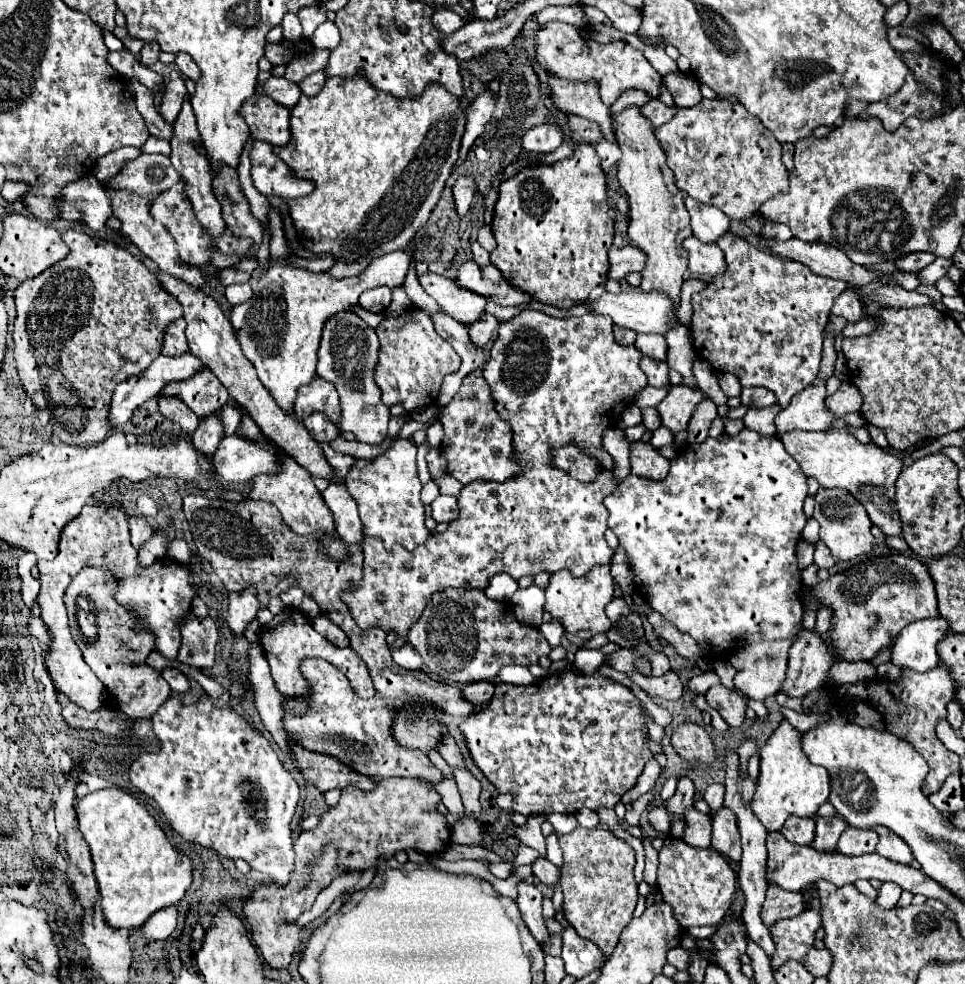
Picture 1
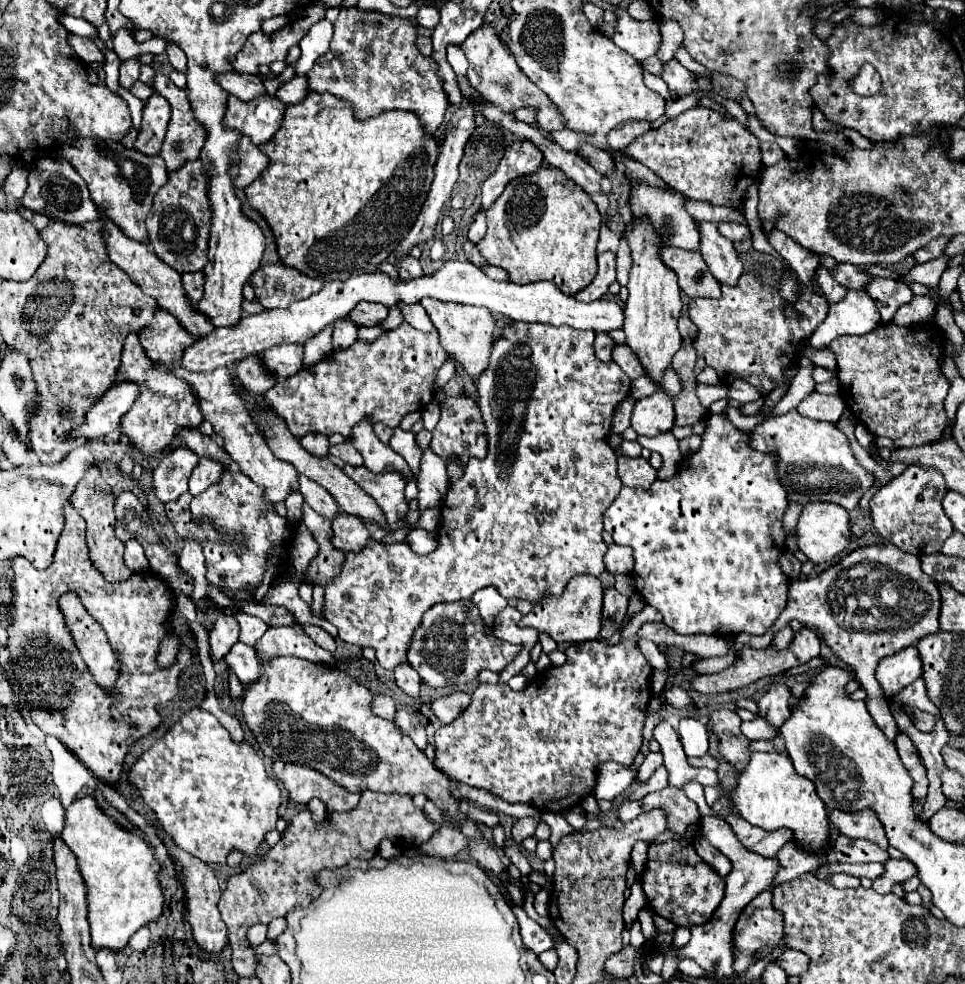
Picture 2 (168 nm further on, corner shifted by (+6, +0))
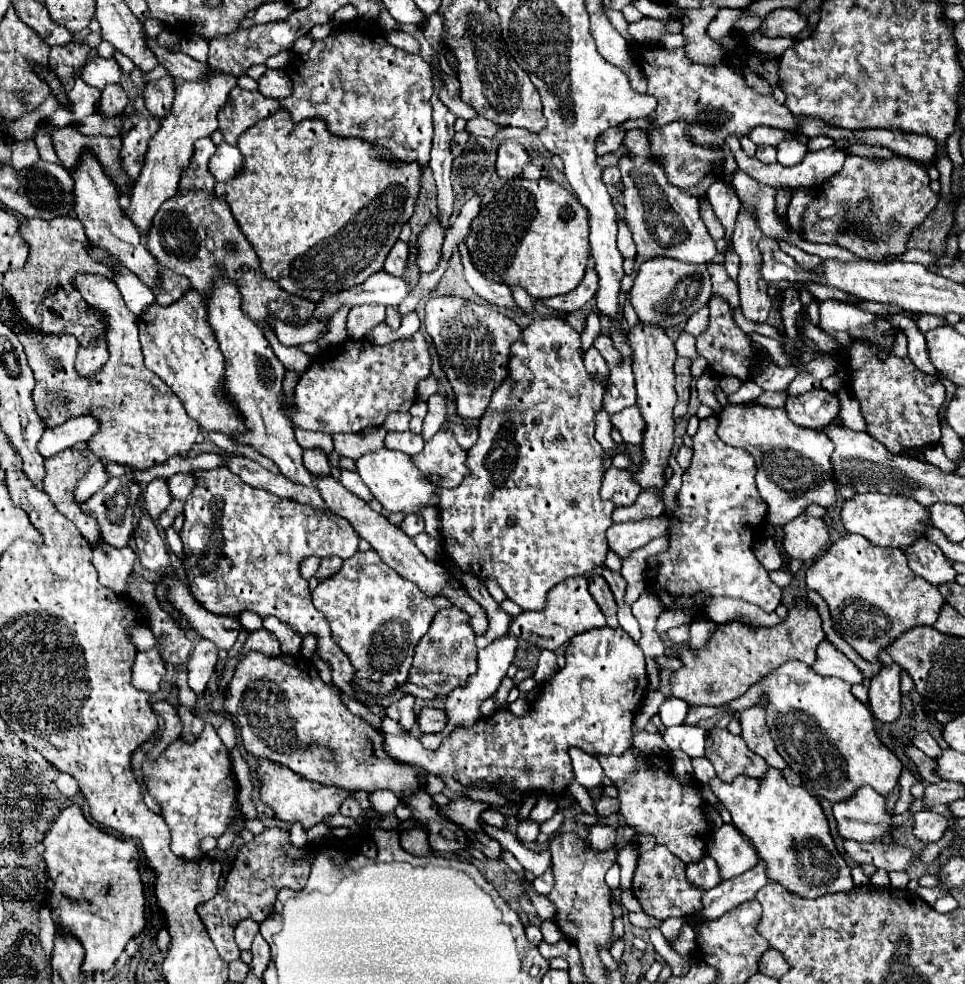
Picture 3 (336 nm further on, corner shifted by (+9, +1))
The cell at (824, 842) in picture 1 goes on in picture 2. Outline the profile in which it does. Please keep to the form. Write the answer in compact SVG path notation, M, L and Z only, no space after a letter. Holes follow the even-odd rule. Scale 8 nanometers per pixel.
M787 842L787 844L777 852L775 860L779 862L779 872L777 872L775 884L771 884L771 888L777 886L777 884L781 884L781 882L789 882L789 880L793 880L793 878L797 878L797 876L801 876L801 874L805 874L805 872L815 874L815 872L819 870L819 866L825 864L827 858L825 858L823 854L809 854L809 852L803 852L803 848L799 848L795 842L791 842L791 844Z

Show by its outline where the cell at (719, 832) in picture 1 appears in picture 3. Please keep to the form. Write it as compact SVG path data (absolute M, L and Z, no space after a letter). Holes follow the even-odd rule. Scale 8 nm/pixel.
M704 855L700 861L690 863L688 869L686 869L686 873L688 873L688 881L694 881L704 891L720 885L720 881L722 881L720 867L712 859L712 855Z

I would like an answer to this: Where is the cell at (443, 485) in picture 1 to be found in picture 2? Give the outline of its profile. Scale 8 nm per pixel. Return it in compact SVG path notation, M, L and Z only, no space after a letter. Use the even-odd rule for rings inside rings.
M395 428L391 440L389 440L389 446L399 452L403 458L407 458L407 464L411 466L413 474L419 474L419 460L421 460L421 448L419 444L415 442L415 434L409 430L409 432L403 432L401 428Z

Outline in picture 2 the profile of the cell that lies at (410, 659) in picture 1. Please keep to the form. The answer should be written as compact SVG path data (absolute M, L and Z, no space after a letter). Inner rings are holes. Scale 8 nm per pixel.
M401 664L399 668L395 668L395 684L409 694L411 698L419 698L419 686L421 686L421 678L415 670L411 670L409 664Z

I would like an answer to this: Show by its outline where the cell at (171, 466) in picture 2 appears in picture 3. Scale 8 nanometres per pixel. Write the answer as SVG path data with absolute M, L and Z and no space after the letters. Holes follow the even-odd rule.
M158 477L146 485L144 501L140 503L140 507L146 507L152 517L160 517L164 513L164 509L170 505L170 501L172 501L172 497L170 497L170 489L168 489L168 479Z

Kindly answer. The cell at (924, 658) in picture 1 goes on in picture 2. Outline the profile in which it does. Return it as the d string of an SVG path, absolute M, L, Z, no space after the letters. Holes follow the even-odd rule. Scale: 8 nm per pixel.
M915 646L903 648L895 656L883 658L875 670L875 678L881 684L885 698L897 696L905 686L915 682L923 674L923 664L919 662Z

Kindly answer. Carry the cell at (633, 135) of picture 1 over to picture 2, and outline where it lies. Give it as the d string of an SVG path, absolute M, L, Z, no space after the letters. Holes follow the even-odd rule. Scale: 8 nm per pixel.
M643 220L635 222L631 230L625 232L633 256L633 268L629 274L629 300L625 304L623 332L627 336L625 344L635 352L643 364L645 374L661 388L665 372L671 368L671 360L681 346L681 334L677 330L677 320L681 314L681 292L677 286L675 272L669 270L659 260L659 240L655 230Z

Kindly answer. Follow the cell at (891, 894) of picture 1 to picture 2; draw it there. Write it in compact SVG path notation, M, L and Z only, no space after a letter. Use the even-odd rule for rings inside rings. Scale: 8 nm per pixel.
M891 858L885 866L885 872L873 882L873 888L879 894L889 894L895 884L901 884L913 876L917 876L917 874L915 874L915 864L911 860L907 860L907 858L893 860Z

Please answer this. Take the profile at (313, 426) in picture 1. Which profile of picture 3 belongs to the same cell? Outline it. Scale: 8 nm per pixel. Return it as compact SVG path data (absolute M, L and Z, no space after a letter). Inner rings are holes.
M320 447L304 449L304 467L314 475L330 475L328 455Z

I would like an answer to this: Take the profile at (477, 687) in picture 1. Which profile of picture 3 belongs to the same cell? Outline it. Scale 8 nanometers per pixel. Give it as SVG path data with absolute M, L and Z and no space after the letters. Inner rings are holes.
M424 707L418 715L420 719L420 729L422 733L436 733L442 731L448 723L448 717L442 709L434 709L434 707Z

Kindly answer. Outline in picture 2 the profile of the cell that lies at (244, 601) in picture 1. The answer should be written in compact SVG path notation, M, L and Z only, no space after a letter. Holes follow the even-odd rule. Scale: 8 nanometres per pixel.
M221 614L209 632L209 658L219 662L239 638L239 624L231 614Z

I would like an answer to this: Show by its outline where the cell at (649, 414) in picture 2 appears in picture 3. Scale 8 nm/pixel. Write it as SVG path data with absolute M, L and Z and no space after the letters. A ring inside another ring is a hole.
M632 405L632 407L612 415L610 421L612 421L612 425L616 425L620 429L624 443L632 443L632 445L640 445L642 443L646 423L644 423L644 417L640 415L638 405Z

